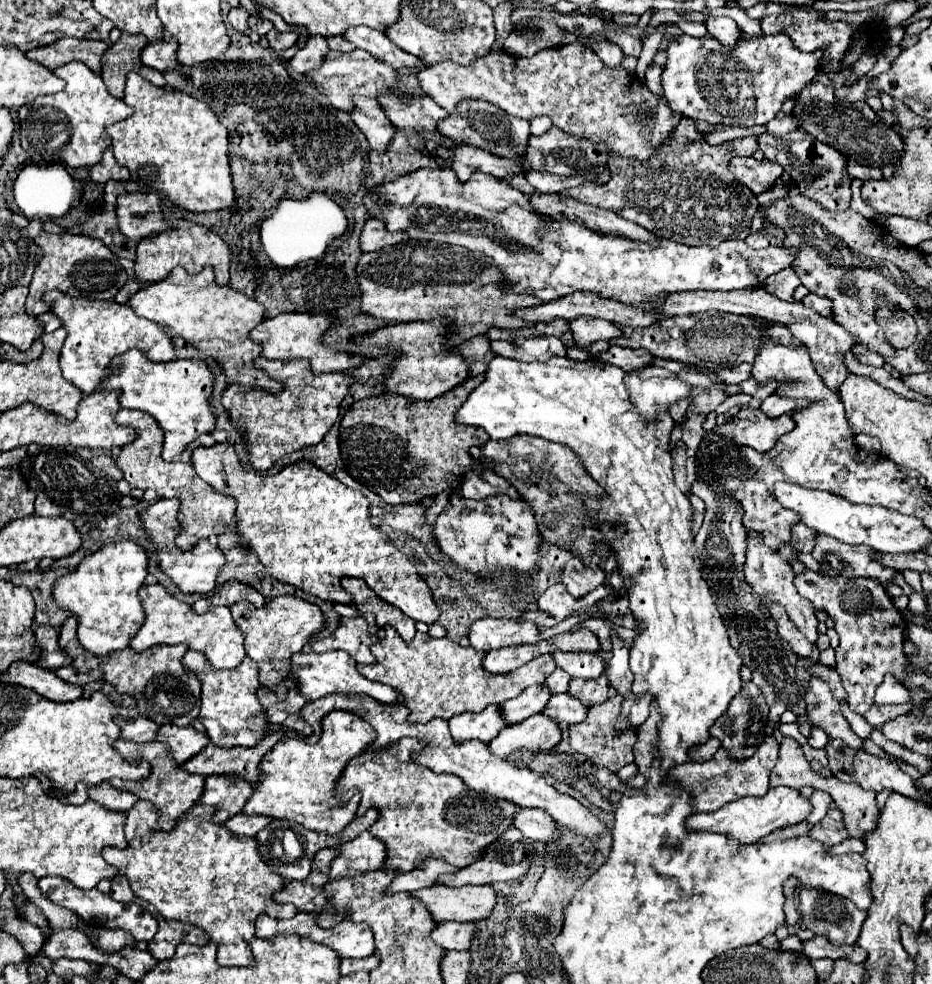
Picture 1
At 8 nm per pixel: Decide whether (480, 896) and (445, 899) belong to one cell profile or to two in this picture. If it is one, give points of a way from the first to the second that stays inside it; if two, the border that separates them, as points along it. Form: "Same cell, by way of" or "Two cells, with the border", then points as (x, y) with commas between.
Same cell, by way of (462, 906)

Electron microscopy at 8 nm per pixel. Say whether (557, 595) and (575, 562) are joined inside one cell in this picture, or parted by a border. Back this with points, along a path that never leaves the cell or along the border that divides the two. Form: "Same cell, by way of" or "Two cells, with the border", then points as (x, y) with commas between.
Two cells, with the border (559, 580), (574, 597), (581, 597), (596, 589), (598, 585), (606, 583), (608, 575)

